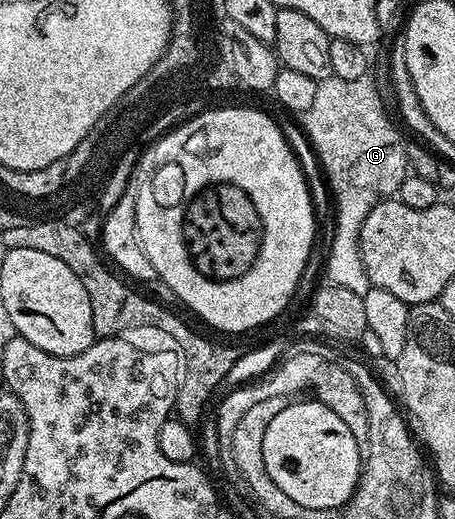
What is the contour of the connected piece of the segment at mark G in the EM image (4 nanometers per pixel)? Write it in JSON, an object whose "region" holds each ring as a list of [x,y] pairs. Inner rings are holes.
{"region":[[[334,77],[322,80],[317,97],[313,97],[313,105],[302,112],[301,126],[328,180],[336,179],[339,183],[348,183],[348,188],[374,193],[379,197],[391,197],[399,192],[401,181],[405,181],[409,174],[407,143],[391,124],[378,89],[369,80],[367,77],[357,81],[341,81]]]}

